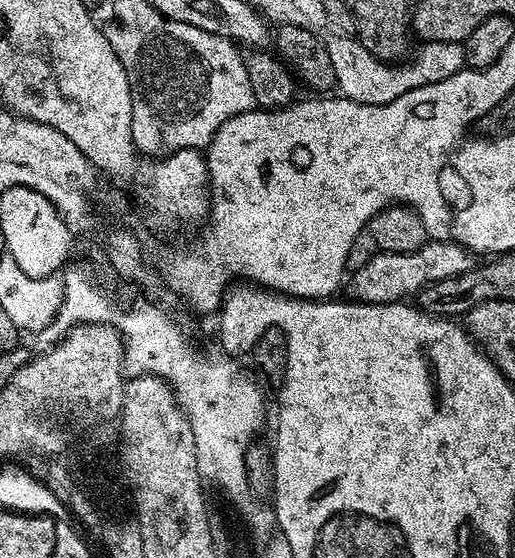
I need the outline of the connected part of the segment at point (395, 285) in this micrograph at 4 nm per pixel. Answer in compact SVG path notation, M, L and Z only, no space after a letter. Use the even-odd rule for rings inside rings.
M430 239L422 248L407 254L382 252L378 250L375 258L367 262L367 266L356 269L352 273L353 281L349 284L349 292L354 301L362 304L395 304L408 301L422 292L428 284L439 282L443 278L451 278L455 274L463 274L475 267L474 253L452 240Z

